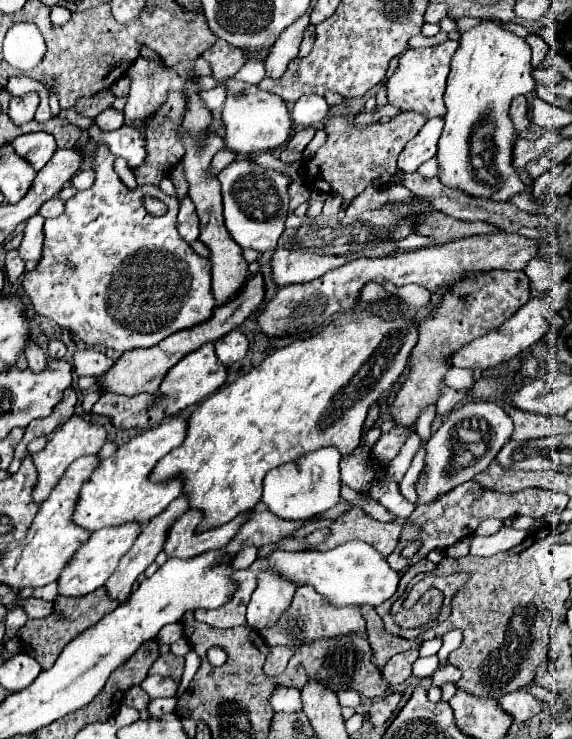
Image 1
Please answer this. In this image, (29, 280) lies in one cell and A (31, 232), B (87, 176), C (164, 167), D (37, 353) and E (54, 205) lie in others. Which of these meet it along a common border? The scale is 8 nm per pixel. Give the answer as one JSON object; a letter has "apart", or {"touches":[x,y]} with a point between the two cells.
{"A":{"touches":[44,239]},"B":{"touches":[92,183]},"C":{"touches":[148,183]},"D":"apart","E":{"touches":[58,215]}}

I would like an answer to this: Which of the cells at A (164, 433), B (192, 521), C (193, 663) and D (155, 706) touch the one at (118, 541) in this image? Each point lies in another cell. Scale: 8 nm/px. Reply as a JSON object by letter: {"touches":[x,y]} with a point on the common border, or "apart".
{"A":{"touches":[118,525]},"B":"apart","C":"apart","D":"apart"}

